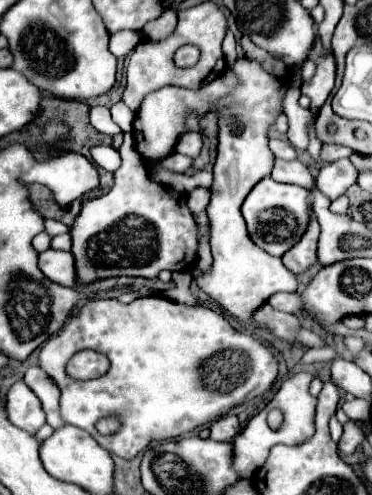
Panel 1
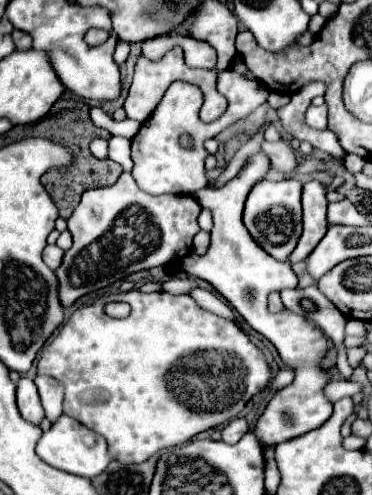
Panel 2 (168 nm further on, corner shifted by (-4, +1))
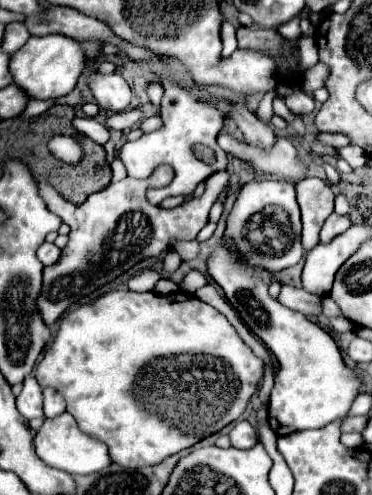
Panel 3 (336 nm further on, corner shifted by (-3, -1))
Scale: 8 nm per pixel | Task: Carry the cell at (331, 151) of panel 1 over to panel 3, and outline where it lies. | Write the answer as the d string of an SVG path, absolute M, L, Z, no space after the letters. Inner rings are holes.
M317 134L317 140L321 138L321 144L325 144L325 146L331 146L331 148L335 148L335 150L339 150L339 148L343 148L343 146L349 146L349 142L347 142L347 138L343 136L343 134Z

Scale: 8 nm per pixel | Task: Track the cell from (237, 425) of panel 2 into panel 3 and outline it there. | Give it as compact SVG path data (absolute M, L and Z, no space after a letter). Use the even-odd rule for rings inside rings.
M237 422L229 432L231 446L235 448L251 448L257 444L257 430L249 422Z

